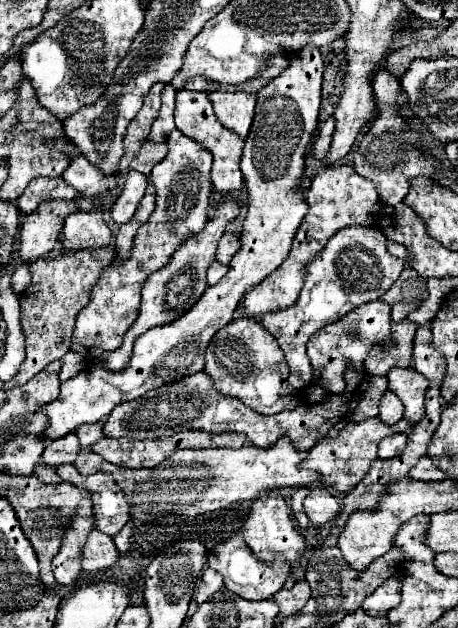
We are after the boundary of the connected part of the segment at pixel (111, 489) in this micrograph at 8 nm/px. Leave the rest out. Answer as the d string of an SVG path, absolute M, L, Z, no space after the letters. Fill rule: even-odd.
M75 464L57 466L57 474L61 480L87 490L93 496L93 526L97 530L115 536L125 522L131 520L125 494L111 474L97 472L91 476L81 476Z

